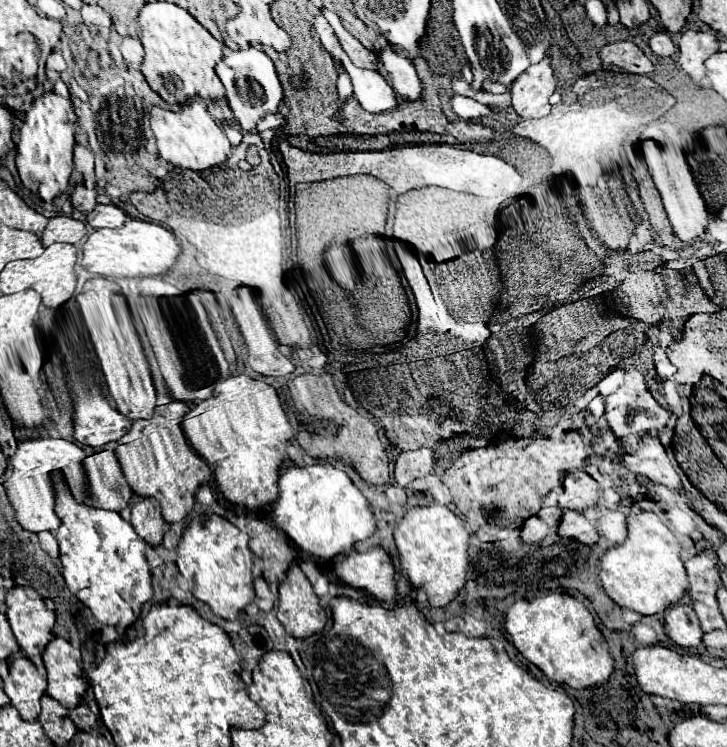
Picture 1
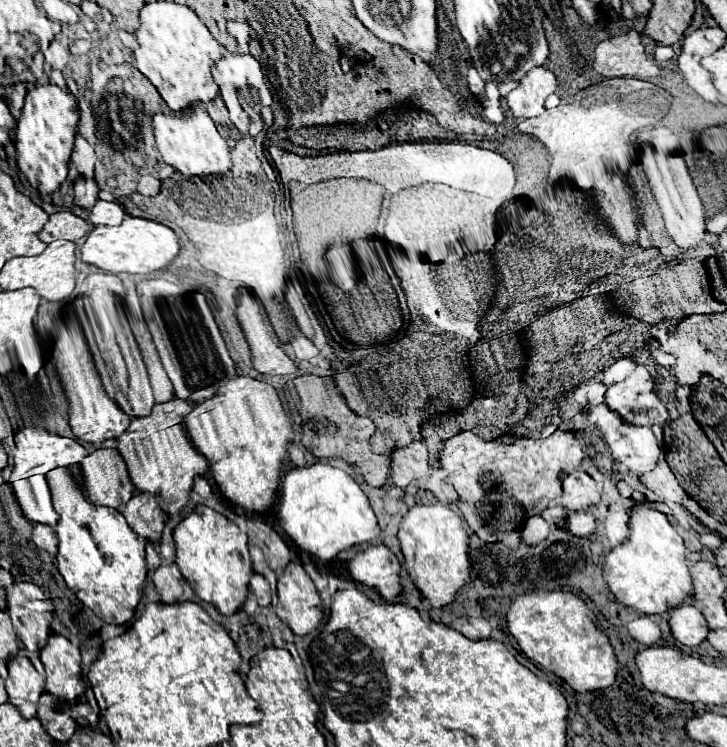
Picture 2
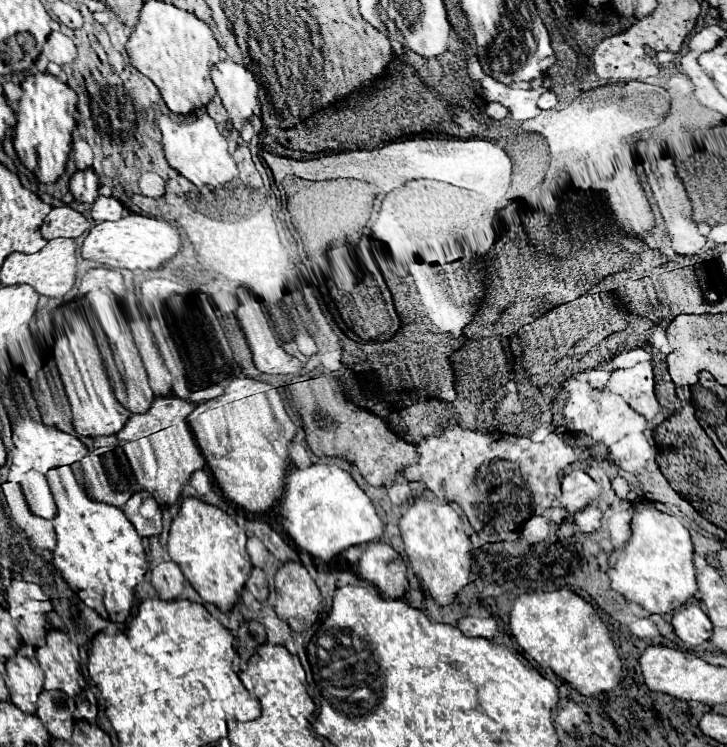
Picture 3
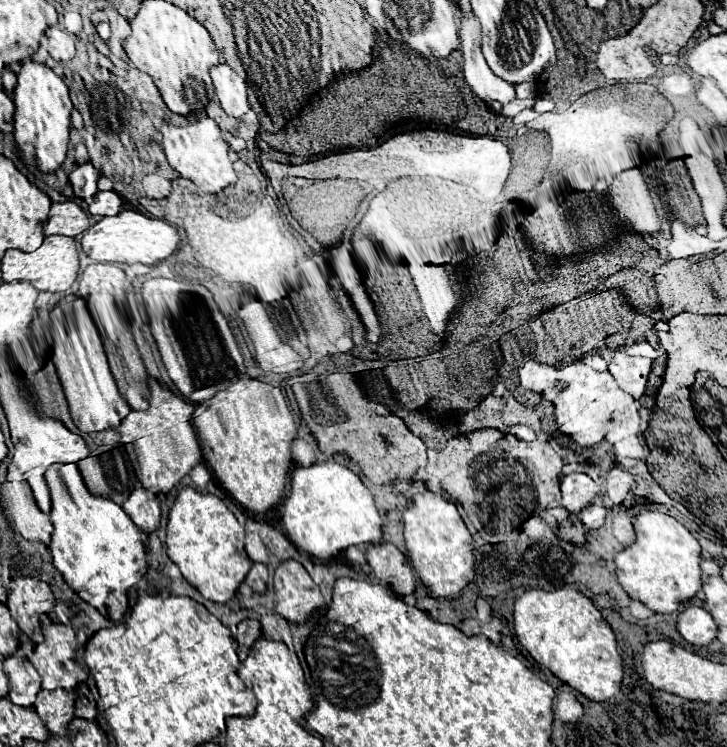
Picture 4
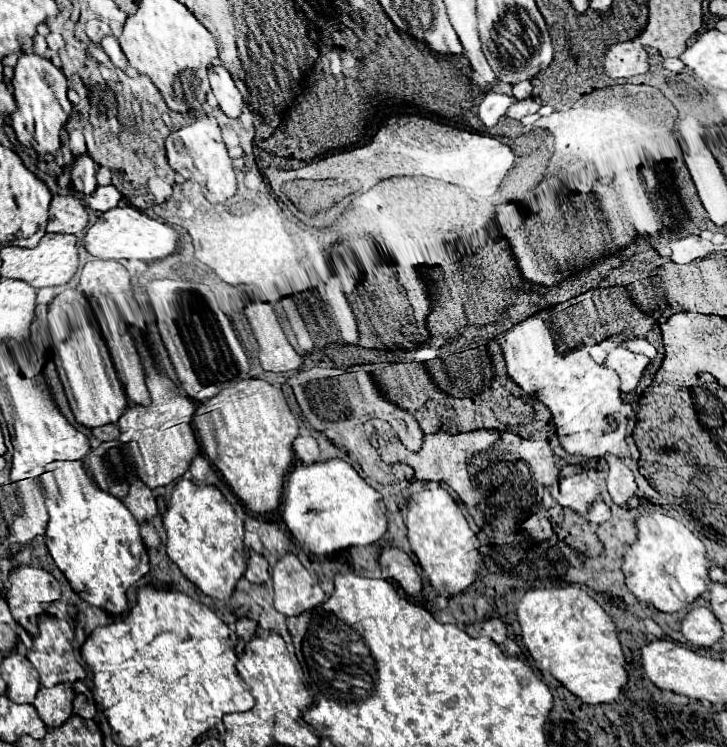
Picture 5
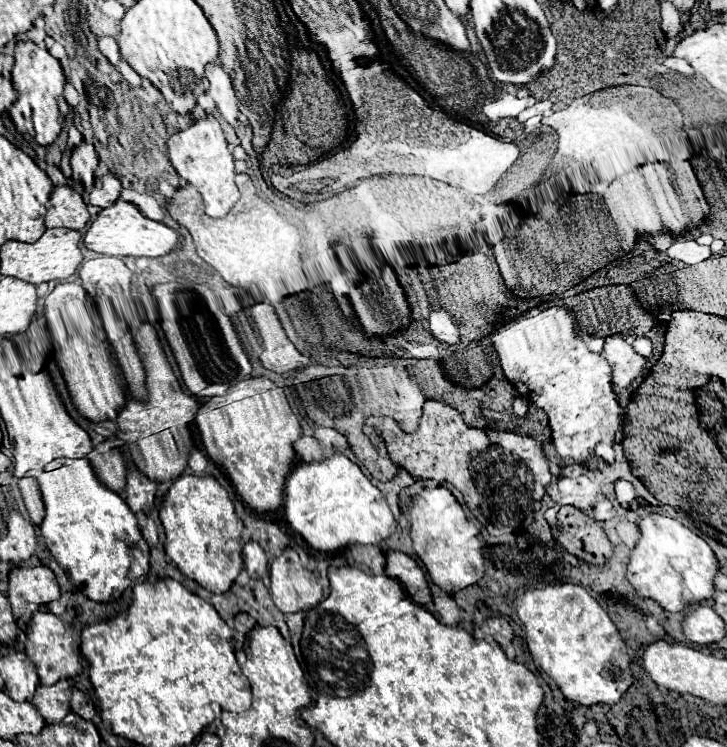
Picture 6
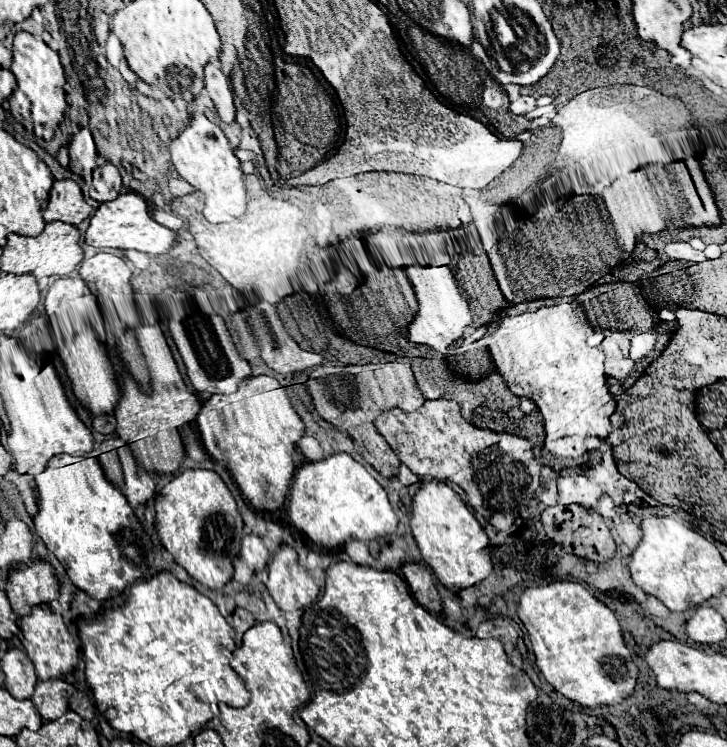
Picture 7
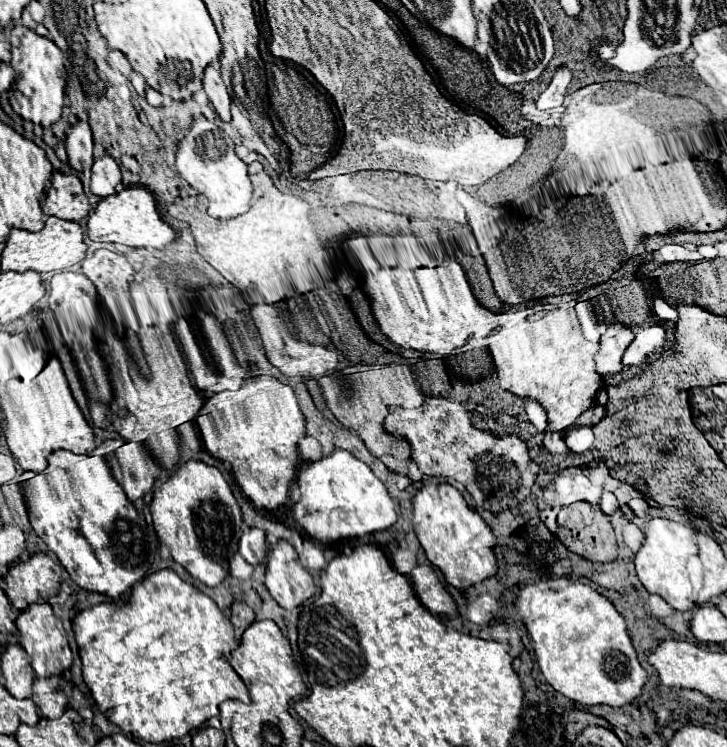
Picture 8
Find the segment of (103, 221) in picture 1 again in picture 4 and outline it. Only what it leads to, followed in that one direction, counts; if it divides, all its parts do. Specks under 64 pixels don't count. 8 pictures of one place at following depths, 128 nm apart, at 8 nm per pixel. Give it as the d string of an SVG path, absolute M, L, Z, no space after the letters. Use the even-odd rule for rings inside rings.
M98 192L88 210L92 216L116 216L122 210L122 200L116 192Z

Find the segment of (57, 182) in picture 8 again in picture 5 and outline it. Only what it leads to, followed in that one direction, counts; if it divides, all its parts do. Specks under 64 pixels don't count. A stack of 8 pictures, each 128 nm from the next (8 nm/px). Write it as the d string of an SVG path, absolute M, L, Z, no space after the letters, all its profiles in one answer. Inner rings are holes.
M54 196L50 202L48 232L78 234L88 226L88 212L76 196Z

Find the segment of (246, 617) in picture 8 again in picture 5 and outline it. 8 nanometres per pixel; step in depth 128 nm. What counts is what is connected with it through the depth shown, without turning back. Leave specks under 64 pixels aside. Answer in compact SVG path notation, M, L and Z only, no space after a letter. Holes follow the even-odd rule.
M238 618L238 622L236 622L236 632L244 642L250 642L254 638L256 628L258 628L258 624L250 618Z

